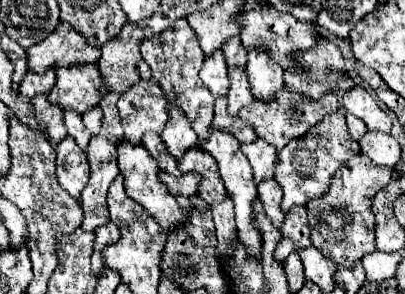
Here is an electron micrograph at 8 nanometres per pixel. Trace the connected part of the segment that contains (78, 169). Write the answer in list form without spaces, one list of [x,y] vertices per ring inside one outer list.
[[[66,136],[58,146],[56,146],[56,176],[60,186],[74,196],[76,200],[80,198],[88,176],[90,176],[90,166],[86,160],[86,154],[76,146],[74,138]]]

